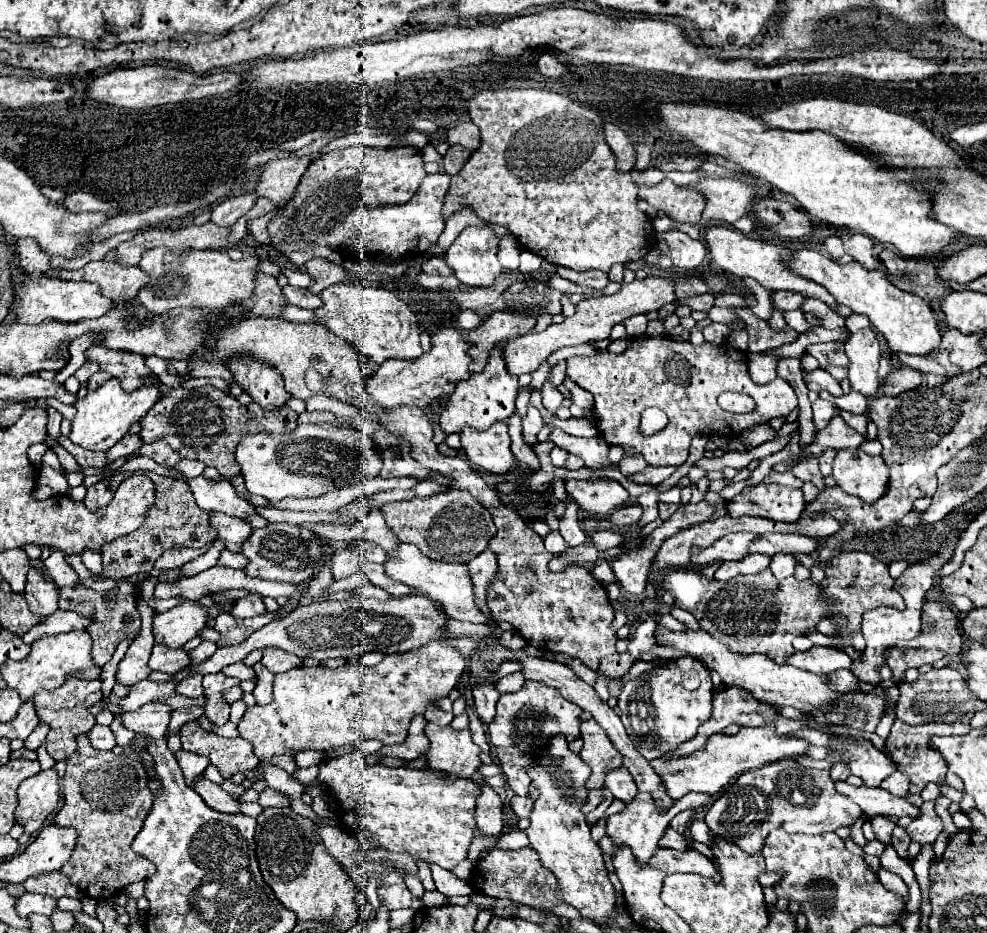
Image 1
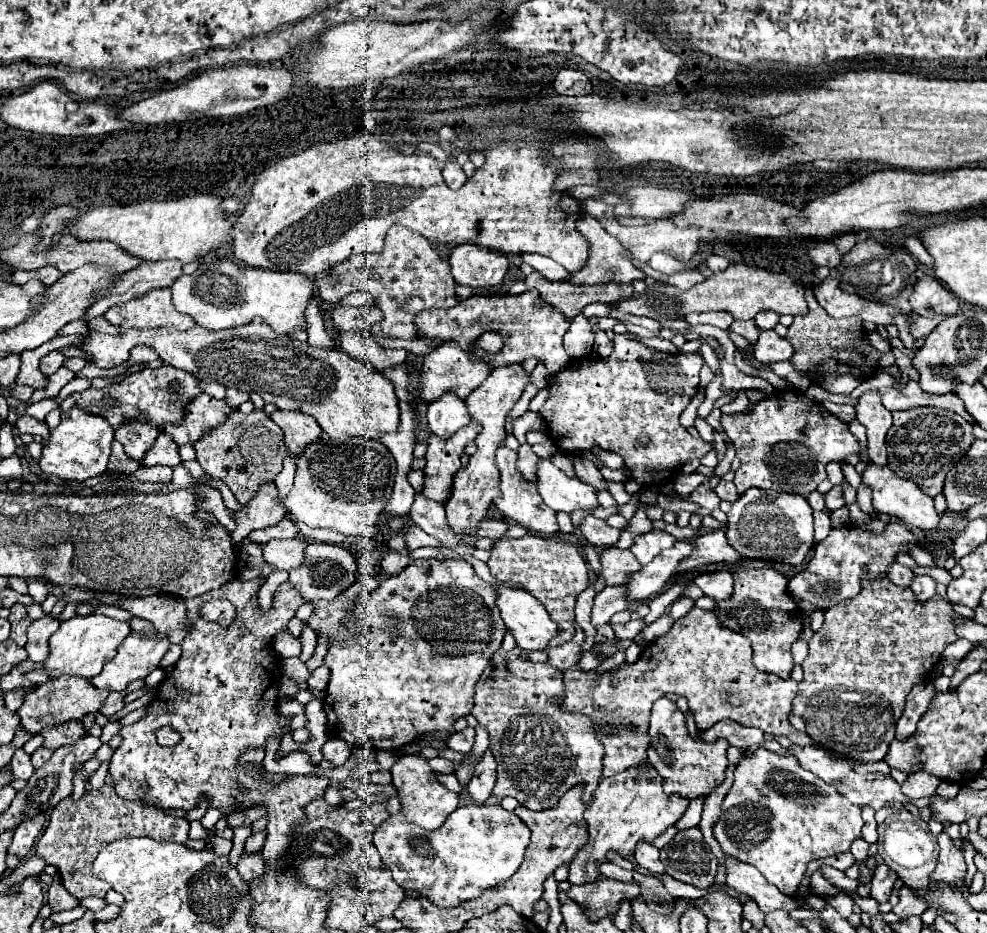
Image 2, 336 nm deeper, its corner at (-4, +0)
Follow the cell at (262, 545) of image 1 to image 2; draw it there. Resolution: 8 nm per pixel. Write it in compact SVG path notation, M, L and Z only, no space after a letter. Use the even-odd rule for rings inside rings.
M311 542L305 548L305 558L303 566L297 566L295 570L289 572L289 582L303 594L305 600L331 600L335 594L341 594L347 586L355 582L357 574L357 560L351 556L351 552L339 544L325 544L325 542Z

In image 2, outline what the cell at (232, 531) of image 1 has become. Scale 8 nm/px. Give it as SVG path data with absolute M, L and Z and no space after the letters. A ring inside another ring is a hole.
M269 540L263 544L263 558L279 570L291 570L303 562L305 542L301 540Z

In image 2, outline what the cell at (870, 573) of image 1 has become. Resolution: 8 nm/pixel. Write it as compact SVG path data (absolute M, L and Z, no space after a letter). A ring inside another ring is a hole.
M889 578L863 580L861 592L851 602L841 602L825 612L821 630L809 640L809 656L803 660L803 680L799 682L793 700L793 714L803 718L807 734L813 742L845 754L859 764L875 764L885 758L891 740L895 738L895 722L899 720L905 696L915 682L927 678L939 664L947 644L959 640L955 622L963 618L953 610L953 604L941 596L919 602L911 588L893 584Z

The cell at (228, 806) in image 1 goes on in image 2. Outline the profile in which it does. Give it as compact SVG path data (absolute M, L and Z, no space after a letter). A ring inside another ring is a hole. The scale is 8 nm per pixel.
M257 850L253 854L243 852L239 858L239 864L237 864L237 870L245 882L251 882L253 878L261 876L265 872L265 860L261 856L261 850Z

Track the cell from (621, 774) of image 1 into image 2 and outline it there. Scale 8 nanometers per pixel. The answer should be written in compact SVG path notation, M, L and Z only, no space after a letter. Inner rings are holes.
M639 842L639 846L635 848L635 860L651 872L665 872L659 860L659 848L655 848L651 842Z

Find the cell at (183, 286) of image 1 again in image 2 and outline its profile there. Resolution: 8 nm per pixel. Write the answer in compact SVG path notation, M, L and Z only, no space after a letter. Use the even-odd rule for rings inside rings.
M207 260L199 264L199 268L189 274L189 276L181 276L173 282L171 286L171 294L173 294L173 304L179 312L189 314L199 326L205 326L209 330L223 330L223 328L233 328L233 326L241 326L251 322L253 316L261 316L275 332L279 334L289 334L293 330L305 328L305 308L309 298L313 296L313 284L307 276L301 276L297 272L273 272L273 270L265 270L265 268L249 268L231 260Z

